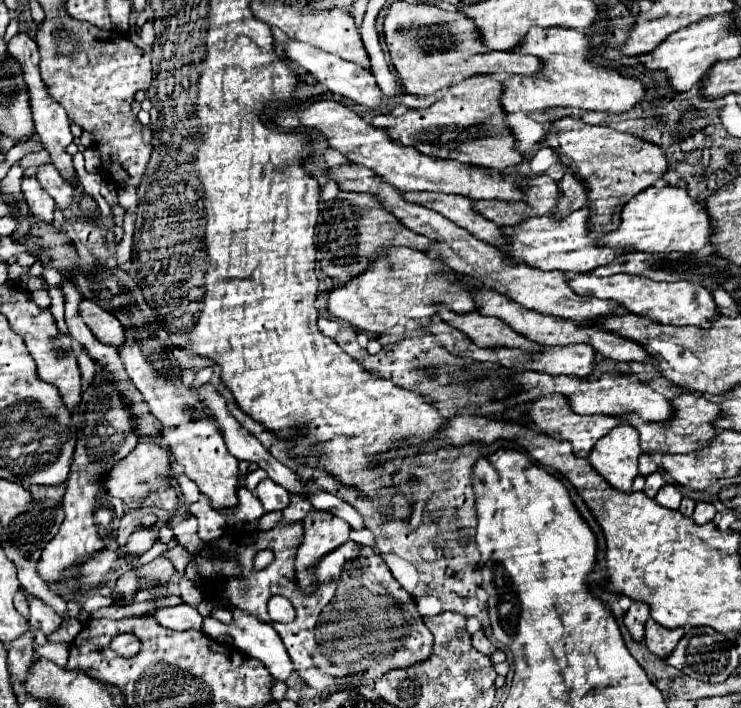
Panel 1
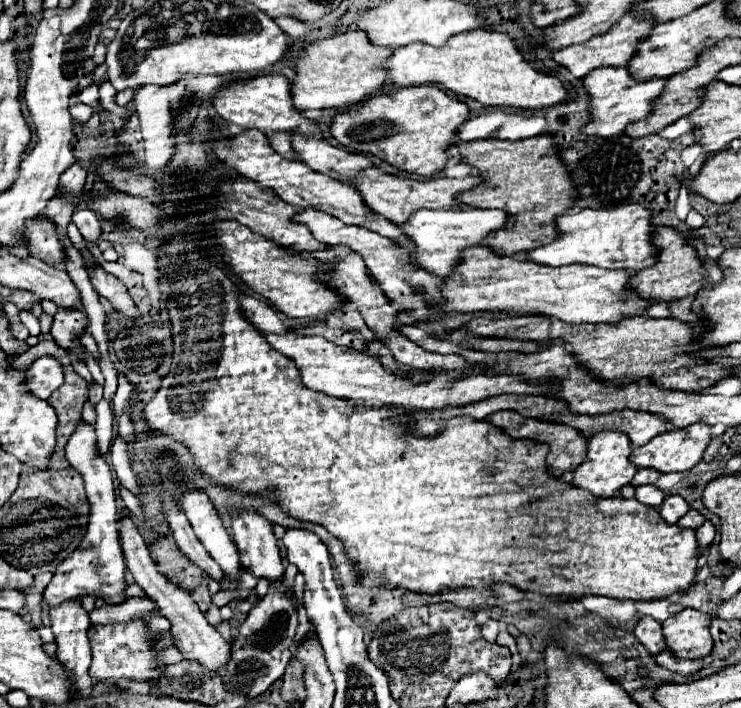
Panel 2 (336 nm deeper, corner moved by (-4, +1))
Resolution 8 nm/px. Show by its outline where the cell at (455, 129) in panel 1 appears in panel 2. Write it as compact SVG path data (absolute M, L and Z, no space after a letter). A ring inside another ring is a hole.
M420 85L370 97L356 111L338 113L332 121L330 133L340 145L354 153L376 155L378 159L408 173L434 177L444 171L456 131L468 117L470 109L464 101L434 85Z

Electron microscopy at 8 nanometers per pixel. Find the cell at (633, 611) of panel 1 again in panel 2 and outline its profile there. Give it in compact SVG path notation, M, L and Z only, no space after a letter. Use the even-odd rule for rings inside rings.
M644 615L638 621L638 625L634 629L634 635L652 655L658 655L662 649L666 649L666 643L664 643L664 637L662 637L662 625L648 615Z

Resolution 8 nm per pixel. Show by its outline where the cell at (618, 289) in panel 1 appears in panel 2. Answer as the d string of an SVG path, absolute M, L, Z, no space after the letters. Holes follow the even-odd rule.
M470 247L462 255L462 263L456 267L454 275L446 277L444 283L444 311L508 311L512 315L518 313L542 313L558 317L566 323L618 323L626 317L646 315L646 309L656 301L640 299L638 293L630 287L632 275L626 269L598 269L594 265L538 265L534 261L518 259L512 255L500 255L490 247Z

